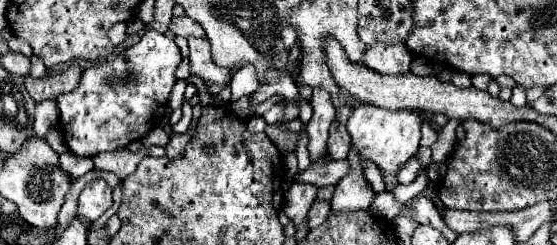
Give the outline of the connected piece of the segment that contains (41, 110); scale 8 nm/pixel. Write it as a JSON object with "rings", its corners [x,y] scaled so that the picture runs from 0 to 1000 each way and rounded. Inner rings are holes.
{"rings":[[[70,412],[63,437],[63,543],[81,559],[88,510],[106,494],[106,453],[102,453],[102,420],[99,412]]]}

